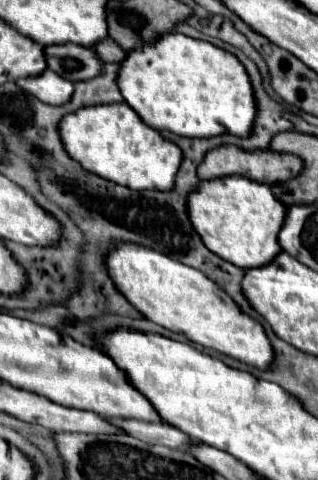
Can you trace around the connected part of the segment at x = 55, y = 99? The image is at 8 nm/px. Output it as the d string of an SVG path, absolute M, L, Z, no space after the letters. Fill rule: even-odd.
M46 69L36 77L18 79L16 83L48 105L64 105L70 101L74 93L74 83L70 83L68 79L62 79L60 75L54 75L54 71L50 69Z

